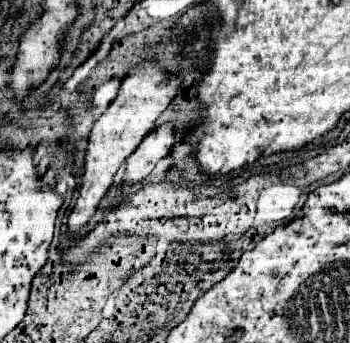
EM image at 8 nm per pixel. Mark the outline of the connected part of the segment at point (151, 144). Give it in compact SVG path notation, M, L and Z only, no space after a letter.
M163 123L155 127L153 133L149 133L141 145L135 149L135 153L127 159L127 169L123 173L123 183L139 183L143 181L153 167L171 151L175 139L173 139L173 125Z

